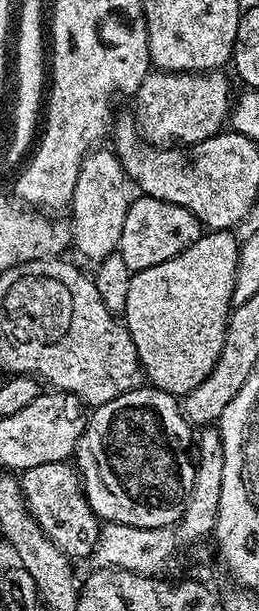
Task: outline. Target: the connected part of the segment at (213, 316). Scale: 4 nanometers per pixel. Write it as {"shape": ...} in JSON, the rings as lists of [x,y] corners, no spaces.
{"shape":[[[229,230],[210,231],[201,235],[191,246],[187,246],[187,250],[175,254],[175,258],[130,275],[123,323],[134,339],[144,379],[152,387],[184,398],[191,390],[195,390],[195,386],[199,386],[199,382],[203,382],[203,378],[211,374],[215,362],[219,362],[225,331],[229,325],[236,266],[240,258],[239,240],[233,235]]]}

